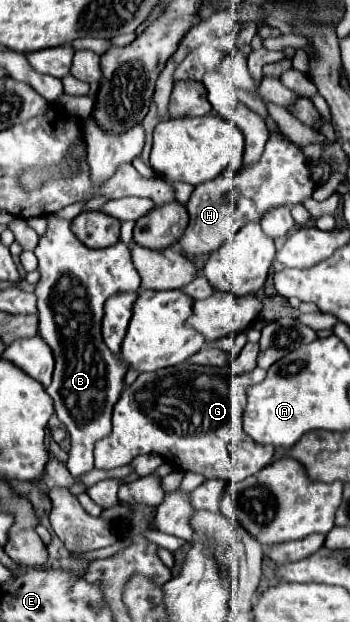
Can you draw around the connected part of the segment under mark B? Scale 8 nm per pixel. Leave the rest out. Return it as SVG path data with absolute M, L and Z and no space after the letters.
M47 216L47 222L47 234L35 248L41 274L35 288L39 336L51 346L55 358L53 382L47 394L53 398L55 414L71 438L67 468L73 478L81 478L93 470L95 442L111 432L111 412L123 392L125 374L129 370L127 364L119 360L119 354L103 344L103 308L109 296L137 292L141 280L125 244L117 242L101 250L91 250L73 236L67 220Z

